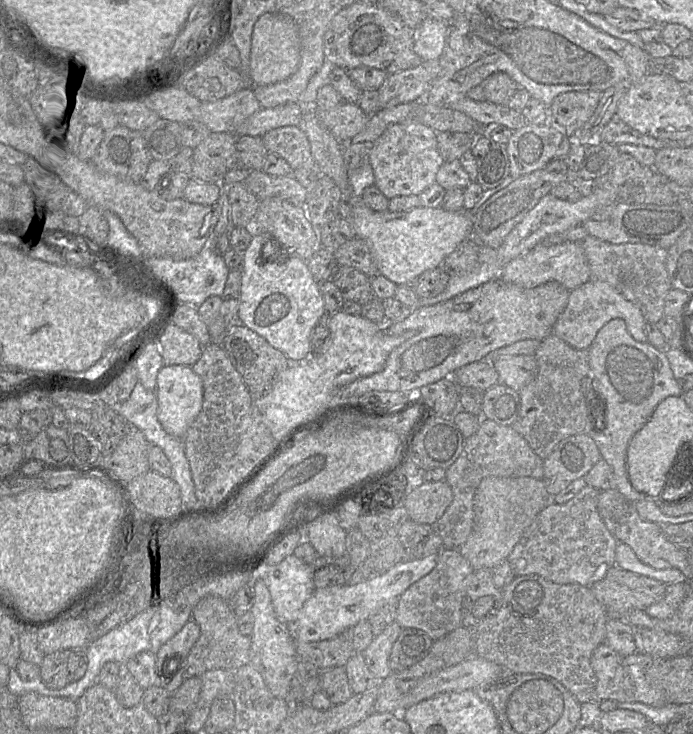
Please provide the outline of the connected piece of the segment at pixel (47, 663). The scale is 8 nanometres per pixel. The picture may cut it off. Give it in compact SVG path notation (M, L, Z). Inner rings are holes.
M66 649L45 654L39 668L45 686L51 689L63 688L74 681L79 668L83 668L86 673L85 649Z

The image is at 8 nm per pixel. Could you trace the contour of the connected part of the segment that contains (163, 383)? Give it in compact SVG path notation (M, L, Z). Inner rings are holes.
M163 366L157 375L155 395L158 402L157 417L163 429L170 435L184 439L190 425L201 412L203 405L203 381L192 367Z

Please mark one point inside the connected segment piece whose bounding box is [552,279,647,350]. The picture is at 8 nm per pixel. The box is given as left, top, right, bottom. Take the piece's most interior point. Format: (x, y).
(590, 306)

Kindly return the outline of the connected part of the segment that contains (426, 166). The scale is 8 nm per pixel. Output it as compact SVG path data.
M411 120L393 124L375 141L367 154L367 159L373 169L374 185L388 198L396 196L419 195L435 182L436 174L444 163L438 150L437 132L420 122Z

